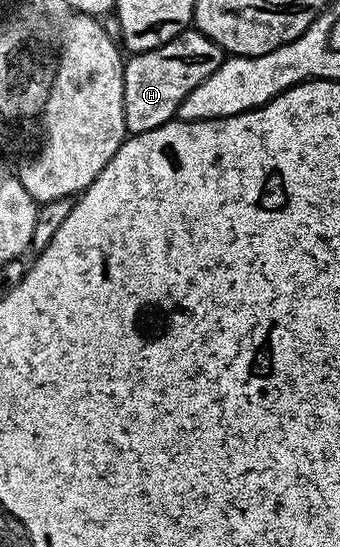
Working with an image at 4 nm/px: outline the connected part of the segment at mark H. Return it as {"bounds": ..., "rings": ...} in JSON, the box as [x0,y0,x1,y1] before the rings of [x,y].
{"bounds":[122,30,226,136],"rings":[[[189,30],[178,34],[170,42],[149,52],[137,52],[124,61],[122,78],[122,114],[126,118],[126,133],[137,136],[146,130],[154,130],[168,123],[180,111],[180,103],[226,58],[224,49],[219,48],[206,34]]]}

